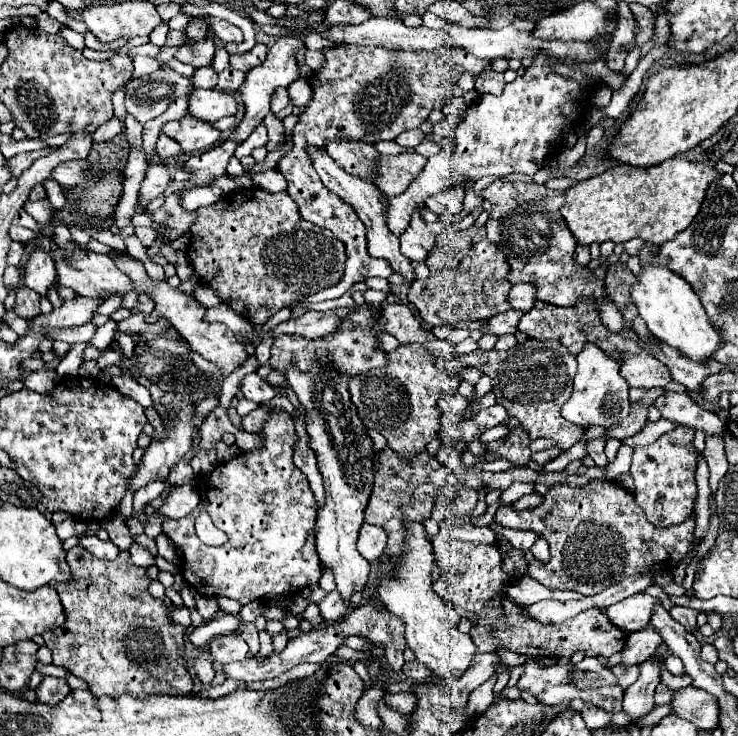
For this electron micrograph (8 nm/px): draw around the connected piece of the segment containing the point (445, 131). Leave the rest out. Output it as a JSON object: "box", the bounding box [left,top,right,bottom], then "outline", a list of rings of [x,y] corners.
{"box":[433,116,457,139],"outline":[[[444,116],[442,122],[433,125],[433,130],[435,134],[440,134],[441,137],[455,139],[456,127],[457,124],[454,124],[452,120],[448,120],[448,118]]]}

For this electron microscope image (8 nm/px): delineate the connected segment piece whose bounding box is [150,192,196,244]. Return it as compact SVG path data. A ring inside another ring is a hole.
M174 192L158 210L150 212L150 220L162 224L162 228L156 230L158 238L162 238L164 244L172 244L190 230L196 220L196 212L186 212L182 208L182 192Z

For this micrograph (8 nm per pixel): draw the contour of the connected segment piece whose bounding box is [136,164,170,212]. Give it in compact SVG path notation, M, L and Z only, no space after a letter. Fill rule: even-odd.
M154 164L154 166L148 166L146 170L146 178L140 186L140 192L138 192L138 206L136 206L136 212L146 212L148 210L148 204L166 190L170 182L170 168L164 166L164 164Z

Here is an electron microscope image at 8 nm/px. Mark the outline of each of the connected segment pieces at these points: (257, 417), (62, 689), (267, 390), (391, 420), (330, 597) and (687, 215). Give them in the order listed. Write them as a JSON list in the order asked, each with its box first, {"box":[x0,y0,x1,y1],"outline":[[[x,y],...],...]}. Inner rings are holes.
[{"box":[242,406,270,432],"outline":[[[266,406],[252,410],[248,416],[242,418],[242,430],[244,432],[258,432],[260,424],[264,424],[264,416],[268,416],[268,412],[270,412],[270,408],[266,408]]]},{"box":[36,676,70,706],"outline":[[[44,676],[40,686],[36,688],[36,702],[38,704],[46,704],[46,706],[54,706],[60,700],[64,700],[70,692],[70,686],[66,684],[64,678],[52,678],[52,676]]]},{"box":[240,374,276,404],"outline":[[[258,374],[244,376],[240,390],[242,390],[244,398],[258,402],[258,404],[264,404],[276,396],[276,390],[270,384],[266,384],[266,380],[262,380]]]},{"box":[348,344,464,458],"outline":[[[420,344],[401,345],[387,352],[386,356],[388,364],[384,368],[352,376],[352,380],[348,378],[348,388],[364,426],[378,430],[388,440],[392,450],[402,452],[404,458],[412,458],[436,438],[442,416],[438,410],[438,400],[458,392],[458,372],[464,366],[458,360],[432,358],[432,354],[424,352]]]},{"box":[318,590,348,622],"outline":[[[336,590],[330,592],[330,594],[326,594],[324,600],[318,604],[318,608],[320,608],[320,614],[322,614],[322,618],[326,622],[338,622],[348,612],[348,608],[344,608],[344,602],[340,600],[340,594]]]},{"box":[560,156,722,246],"outline":[[[680,156],[650,168],[618,164],[600,176],[570,186],[564,192],[566,204],[560,208],[560,212],[578,244],[606,240],[624,244],[626,240],[642,238],[644,242],[662,246],[690,226],[704,202],[708,186],[720,176],[722,174],[716,172],[714,166],[688,162]]]}]

